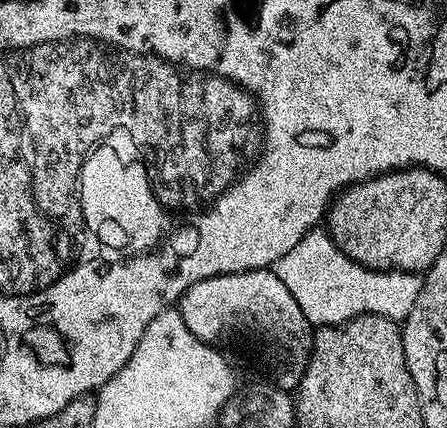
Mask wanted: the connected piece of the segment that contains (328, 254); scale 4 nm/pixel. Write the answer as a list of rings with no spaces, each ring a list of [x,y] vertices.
[[[316,229],[310,231],[304,239],[297,241],[285,257],[281,257],[273,264],[275,275],[285,281],[285,289],[297,297],[297,305],[305,313],[308,324],[316,328],[334,327],[348,323],[359,315],[380,315],[386,319],[402,321],[413,309],[413,301],[417,301],[417,293],[423,288],[423,280],[413,271],[370,271],[353,261],[342,249],[331,240],[326,230]]]

